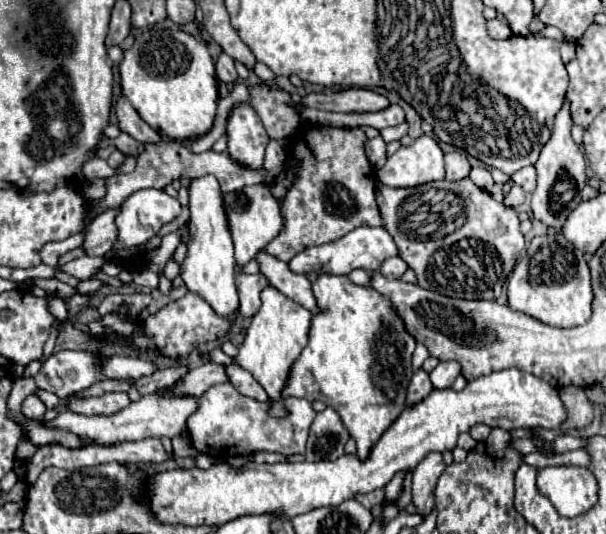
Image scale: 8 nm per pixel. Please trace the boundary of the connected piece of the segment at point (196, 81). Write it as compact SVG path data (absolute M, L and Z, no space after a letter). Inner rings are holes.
M146 29L144 33L140 33L134 45L124 51L120 63L120 85L124 97L134 105L138 115L152 129L174 141L186 141L188 137L198 137L212 129L218 105L218 81L214 73L214 61L206 45L202 45L190 33L184 33L180 29Z

